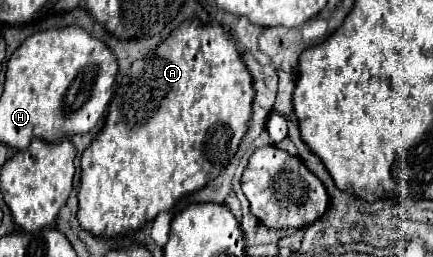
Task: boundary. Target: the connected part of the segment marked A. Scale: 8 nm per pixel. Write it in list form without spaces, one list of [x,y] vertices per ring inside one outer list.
[[[197,19],[181,23],[157,49],[153,57],[147,57],[143,61],[135,61],[131,67],[131,73],[123,77],[121,85],[115,91],[115,97],[109,105],[109,115],[99,131],[99,135],[93,139],[93,143],[83,151],[81,155],[81,185],[79,185],[79,209],[77,209],[77,219],[79,225],[93,233],[95,237],[115,237],[123,235],[127,231],[141,229],[149,221],[157,217],[161,211],[171,211],[171,207],[181,199],[185,193],[193,193],[201,189],[209,179],[215,179],[221,169],[227,165],[229,157],[235,155],[247,125],[251,117],[251,103],[253,103],[253,85],[251,85],[251,75],[247,73],[247,67],[241,63],[243,59],[239,57],[239,51],[235,49],[235,41],[229,37],[229,33],[221,25],[201,25]]]

